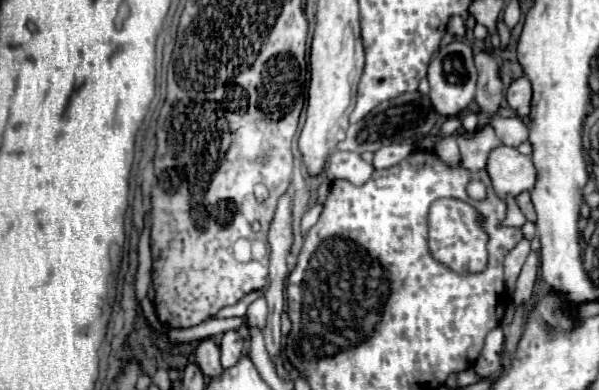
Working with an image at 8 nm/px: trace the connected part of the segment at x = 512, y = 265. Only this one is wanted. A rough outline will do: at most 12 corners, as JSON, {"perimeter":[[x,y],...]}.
{"perimeter":[[523,241],[505,257],[505,283],[509,295],[515,291],[527,255]]}

